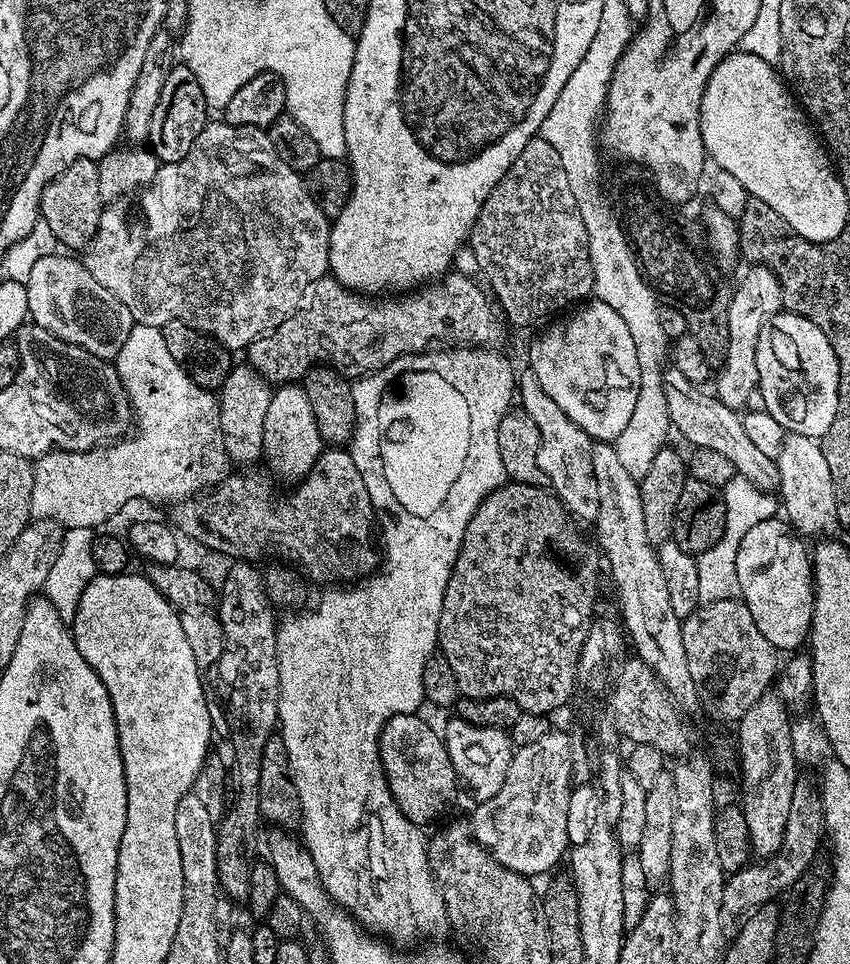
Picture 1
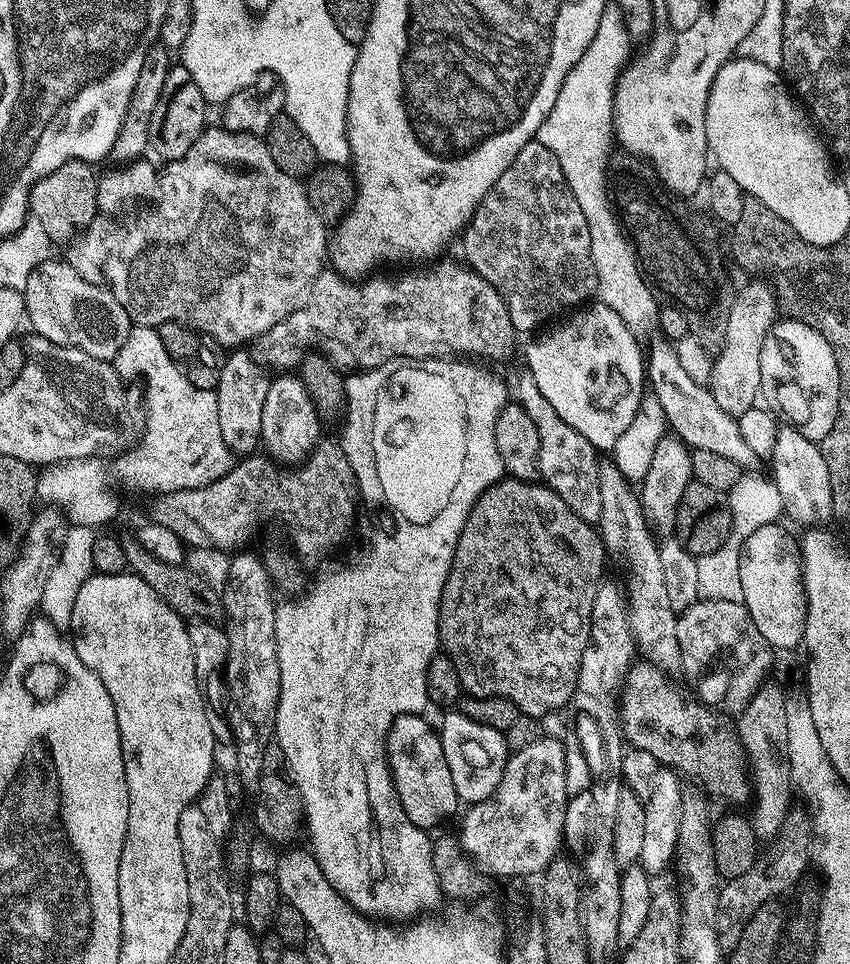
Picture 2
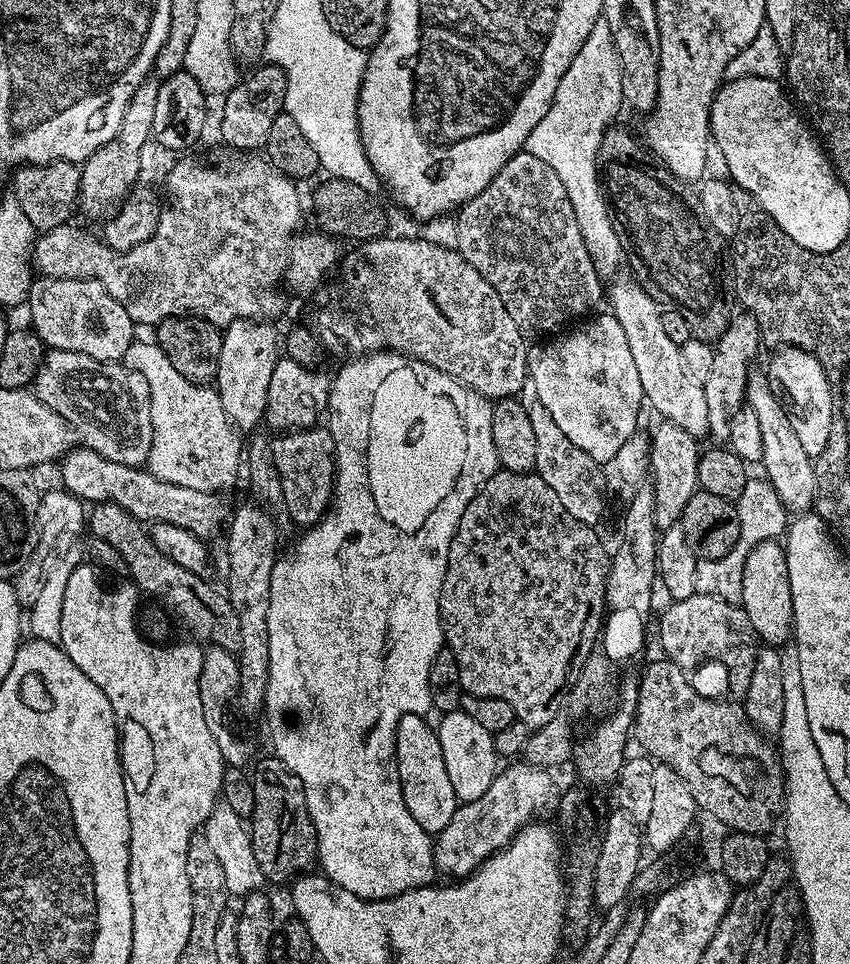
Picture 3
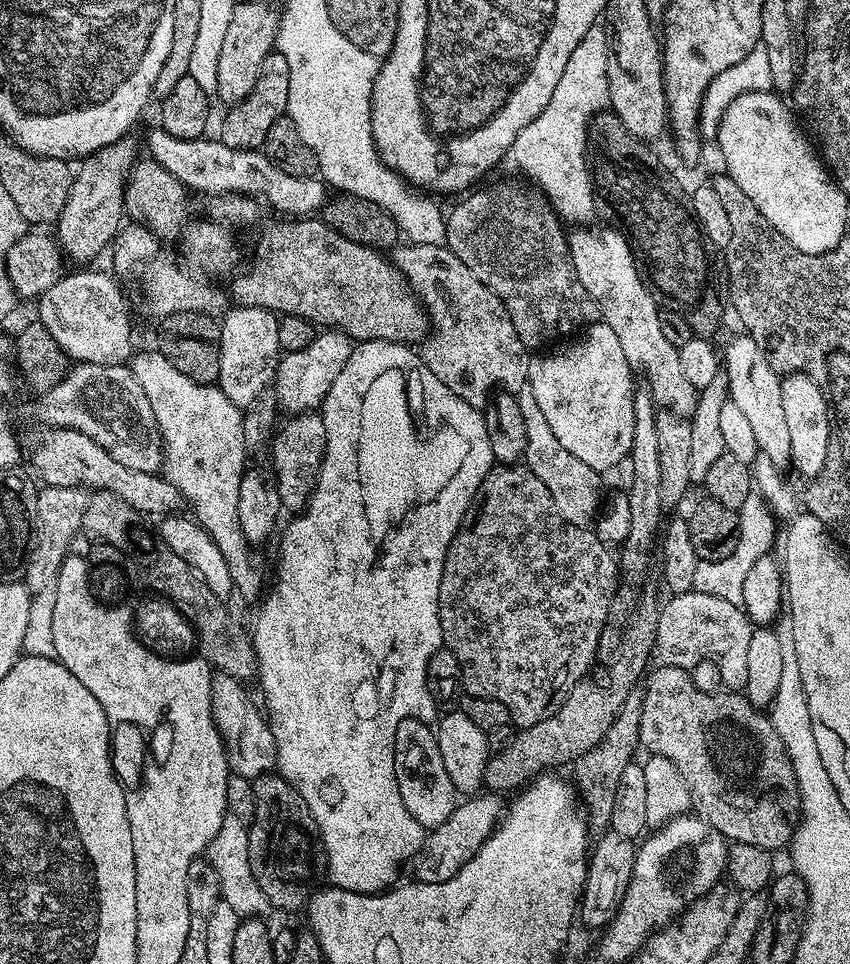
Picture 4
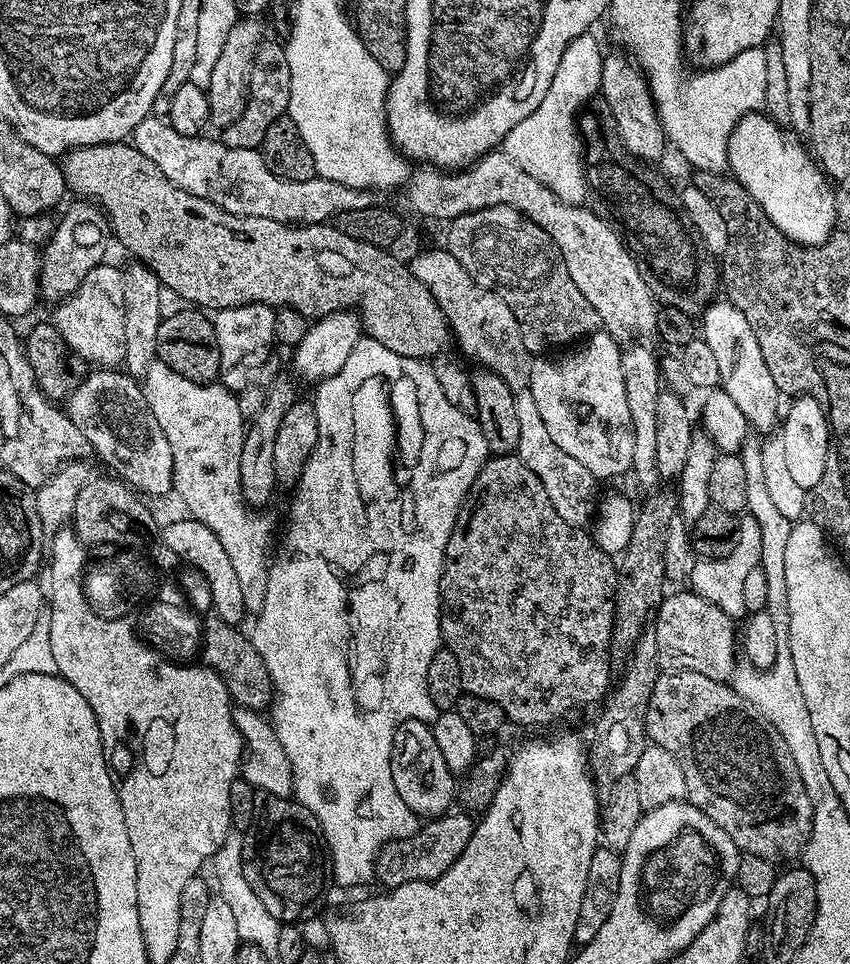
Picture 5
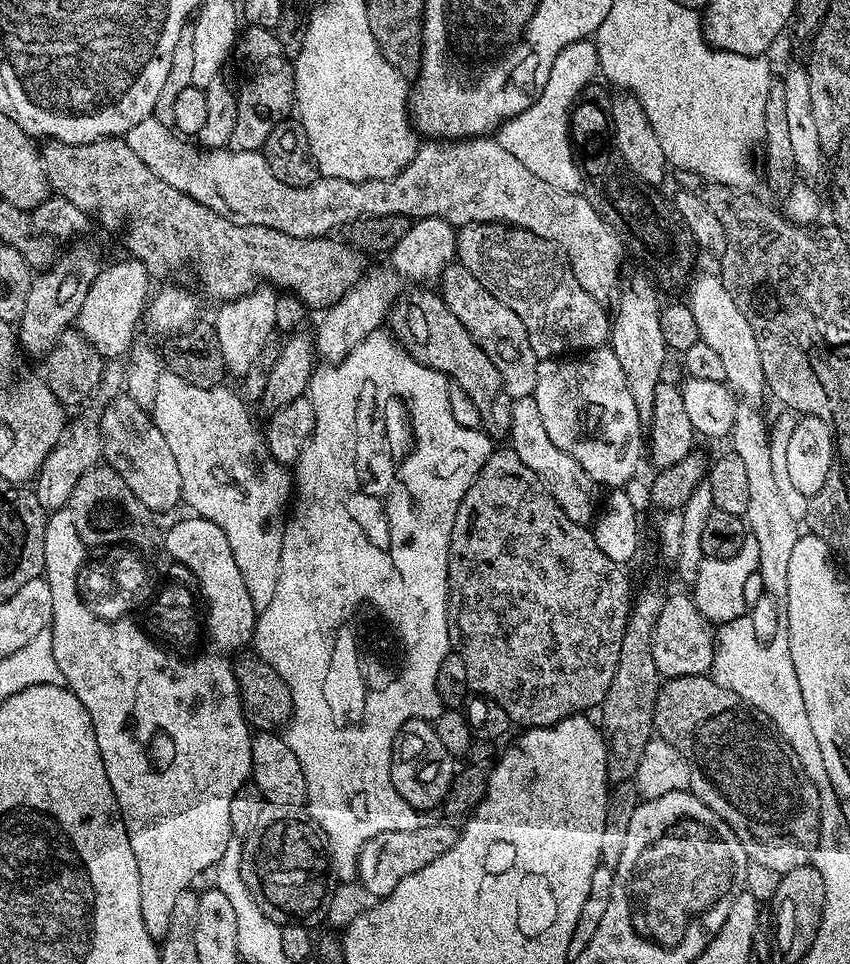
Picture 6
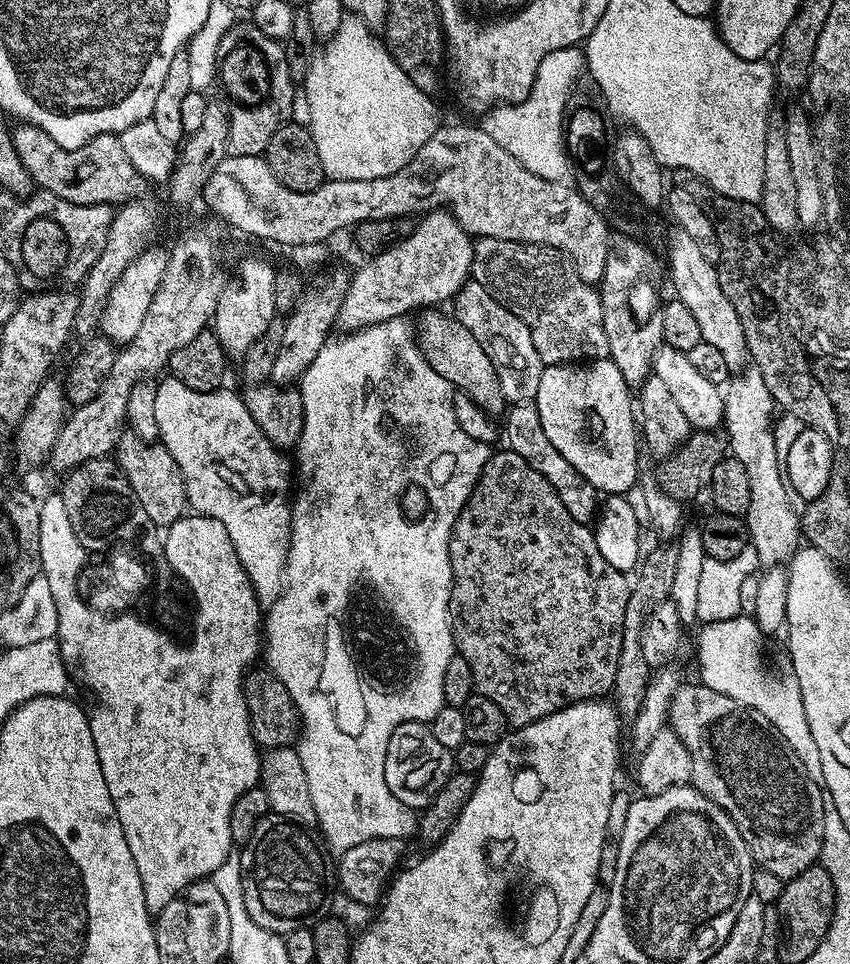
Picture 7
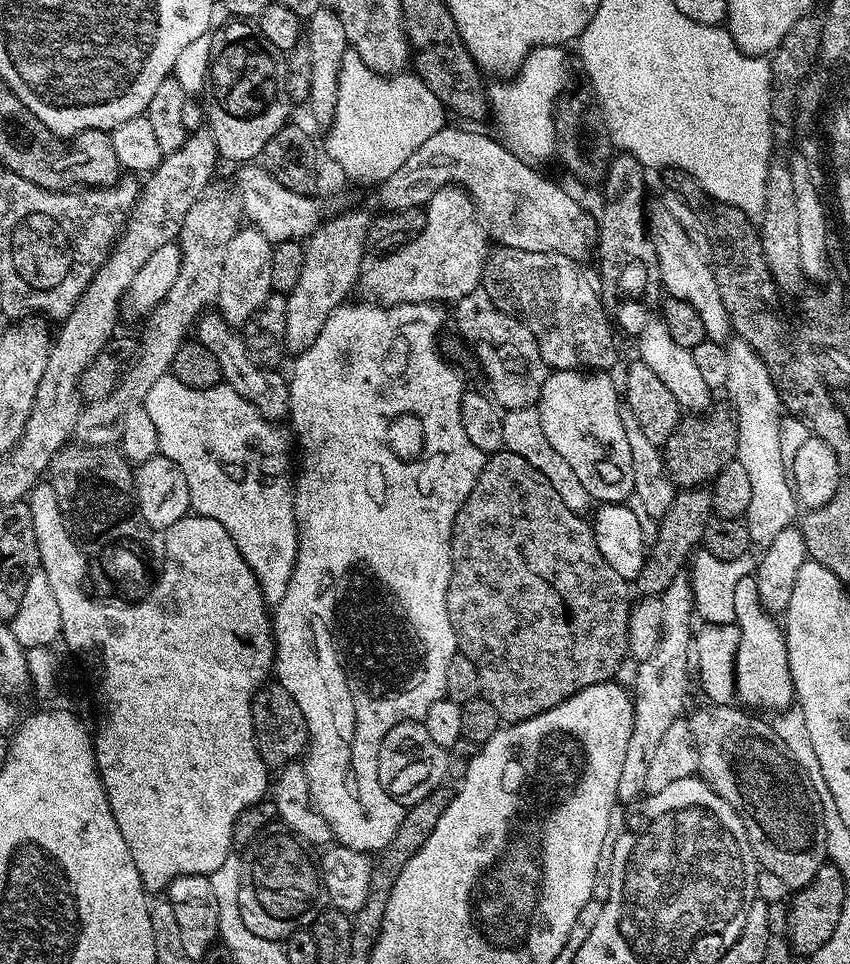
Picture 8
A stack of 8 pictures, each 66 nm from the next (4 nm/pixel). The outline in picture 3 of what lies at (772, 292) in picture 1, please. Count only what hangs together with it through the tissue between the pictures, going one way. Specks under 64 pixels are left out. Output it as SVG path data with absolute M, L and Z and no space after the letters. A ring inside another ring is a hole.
M736 314L733 315L731 322L721 335L720 339L714 344L714 367L710 370L710 374L702 381L704 386L704 393L706 394L706 410L708 411L708 430L714 437L717 436L717 441L727 441L730 434L730 426L728 421L732 419L733 412L745 403L748 394L748 377L753 371L752 359L756 356L756 351L760 348L760 339L762 333L758 322L751 314Z

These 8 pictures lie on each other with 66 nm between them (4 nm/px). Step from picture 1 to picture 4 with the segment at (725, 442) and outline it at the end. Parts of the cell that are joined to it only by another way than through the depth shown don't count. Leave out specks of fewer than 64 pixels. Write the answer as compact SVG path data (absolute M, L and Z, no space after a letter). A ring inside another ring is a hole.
M576 226L571 229L572 232L567 233L568 253L572 259L578 282L584 287L587 299L597 304L603 323L608 324L610 330L614 330L614 334L618 334L618 342L621 343L622 351L626 354L626 362L637 373L644 372L645 378L648 379L647 391L651 392L657 405L661 409L674 411L679 416L691 417L692 411L696 408L698 389L690 386L690 381L686 379L678 358L678 347L671 345L669 339L662 334L659 321L661 309L656 308L657 297L644 283L644 277L636 263L635 256L632 255L624 233L617 232L611 226L603 227L596 229L596 226Z

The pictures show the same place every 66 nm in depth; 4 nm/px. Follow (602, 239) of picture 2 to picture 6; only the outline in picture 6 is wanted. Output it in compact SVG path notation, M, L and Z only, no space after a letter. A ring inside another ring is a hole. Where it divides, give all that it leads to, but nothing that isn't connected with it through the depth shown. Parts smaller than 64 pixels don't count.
M585 38L566 46L554 58L550 66L550 78L538 94L538 98L522 114L504 121L495 133L494 139L502 146L502 150L514 154L530 174L538 174L542 182L550 182L558 190L580 192L580 176L582 168L572 157L574 145L570 135L570 113L574 105L581 99L580 91L598 76L600 59L596 53L595 43Z

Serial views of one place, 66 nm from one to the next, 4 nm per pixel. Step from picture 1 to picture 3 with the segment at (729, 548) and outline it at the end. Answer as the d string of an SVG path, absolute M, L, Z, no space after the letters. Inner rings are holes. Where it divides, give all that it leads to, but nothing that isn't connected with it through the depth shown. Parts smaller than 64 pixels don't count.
M749 478L746 490L742 490L742 494L734 502L740 523L740 537L734 550L730 550L730 554L722 554L722 558L717 560L698 560L696 591L699 595L717 596L723 600L740 602L743 598L743 568L748 556L746 550L758 546L764 540L776 540L785 535L790 523L790 513L767 478L759 479Z

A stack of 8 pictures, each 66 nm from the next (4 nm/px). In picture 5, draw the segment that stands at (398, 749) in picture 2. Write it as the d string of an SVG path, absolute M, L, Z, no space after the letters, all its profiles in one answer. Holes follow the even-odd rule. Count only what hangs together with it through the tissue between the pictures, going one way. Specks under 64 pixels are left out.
M407 720L396 727L392 743L392 777L402 802L420 818L443 816L453 807L458 796L457 777L446 766L431 727L423 720Z

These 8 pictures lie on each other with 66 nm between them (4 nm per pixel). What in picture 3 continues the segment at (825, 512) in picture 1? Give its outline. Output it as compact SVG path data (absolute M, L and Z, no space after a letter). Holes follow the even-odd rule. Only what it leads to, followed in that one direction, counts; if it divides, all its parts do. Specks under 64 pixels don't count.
M753 371L748 377L746 407L754 410L758 426L762 426L763 475L774 486L778 498L782 498L789 513L803 514L813 507L817 497L816 466L813 457L808 456L806 450L802 450L802 442L798 442L794 426L790 426L787 407L774 391L771 379L763 371L760 372Z

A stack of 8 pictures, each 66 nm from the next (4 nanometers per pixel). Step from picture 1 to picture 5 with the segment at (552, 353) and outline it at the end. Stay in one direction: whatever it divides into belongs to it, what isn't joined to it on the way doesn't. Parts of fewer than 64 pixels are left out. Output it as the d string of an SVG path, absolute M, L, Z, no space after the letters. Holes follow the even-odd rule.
M599 330L587 337L573 352L570 350L561 351L558 354L540 354L535 357L530 366L530 382L527 391L534 394L534 403L538 405L538 414L542 414L542 422L546 422L546 431L550 434L550 438L554 438L554 443L562 446L562 450L566 450L566 454L570 454L570 458L582 462L582 466L586 466L586 470L590 470L590 474L594 474L597 481L604 482L613 476L619 478L631 469L632 459L634 458L634 426L630 418L630 405L626 403L626 382L622 382L622 344L616 337L610 335L609 332Z

